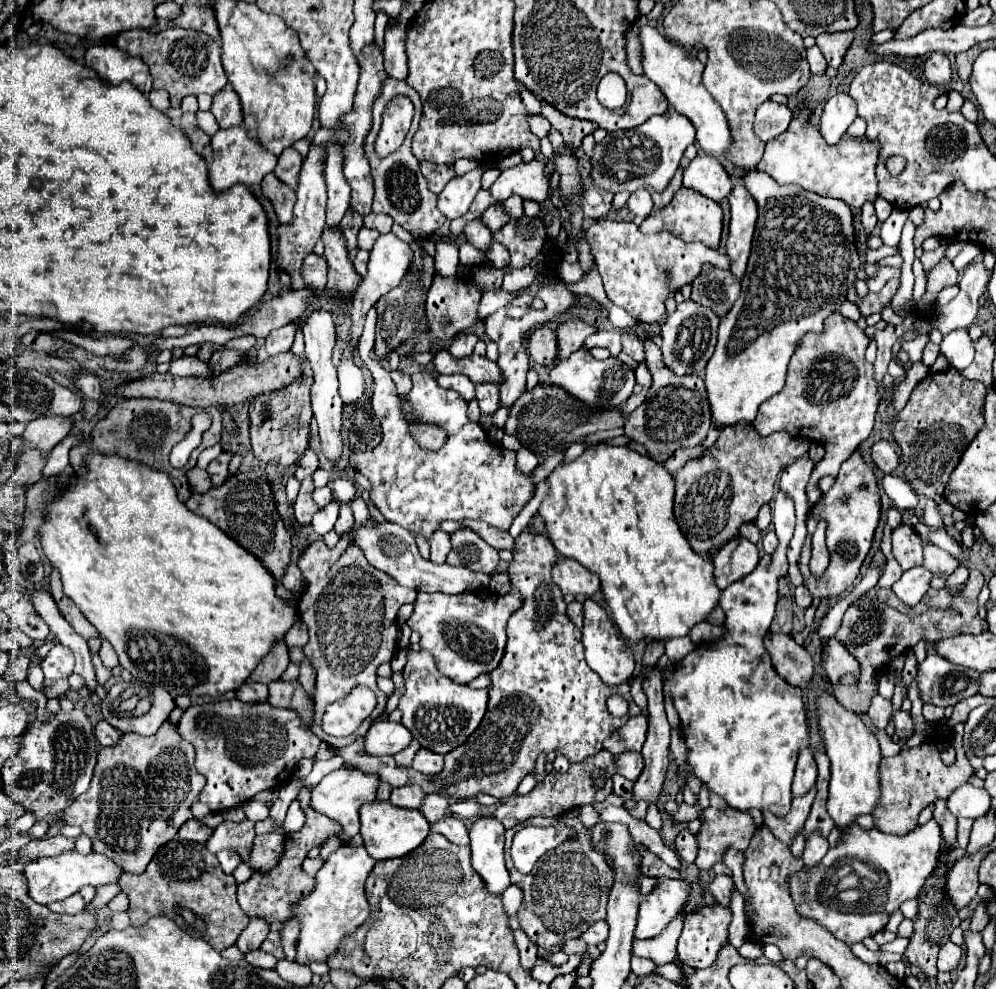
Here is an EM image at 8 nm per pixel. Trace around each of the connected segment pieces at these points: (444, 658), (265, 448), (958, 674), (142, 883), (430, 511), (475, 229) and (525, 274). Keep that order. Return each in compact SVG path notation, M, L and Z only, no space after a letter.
M516 589L508 595L492 591L478 593L418 593L414 613L408 619L412 631L420 633L420 647L430 651L438 671L458 683L470 683L480 673L490 673L502 659L508 617L522 605Z
M302 375L288 387L256 395L250 403L250 439L254 455L264 463L292 465L308 447L308 425L312 419L310 387L312 375Z
M928 641L928 653L926 659L918 665L916 679L924 703L930 701L934 705L948 707L978 693L980 673L942 659L934 651L934 643Z
M172 839L158 849L144 873L124 873L118 885L130 899L132 927L142 927L154 915L170 915L184 931L206 939L216 951L234 945L250 921L236 901L234 877L222 871L216 855L202 843Z
M372 307L365 318L363 332L359 340L358 352L366 367L372 371L374 377L374 395L372 395L372 409L382 425L382 441L372 451L360 451L350 455L350 467L364 475L370 483L370 499L376 503L380 513L394 523L400 523L414 535L422 535L426 541L434 535L434 531L440 529L440 523L446 519L462 521L462 519L476 519L484 521L492 527L508 531L514 517L528 505L528 501L534 495L534 475L522 473L516 467L516 453L510 449L504 449L500 445L494 445L486 431L480 427L480 423L474 423L468 419L468 403L452 389L438 387L436 379L430 373L414 373L412 375L412 391L408 395L410 401L410 415L418 419L418 423L434 423L442 427L448 433L446 443L438 451L422 449L416 439L410 433L410 421L406 419L406 411L402 411L402 399L394 391L394 383L390 379L390 371L386 371L376 359L370 356L370 350L375 342L375 325L377 322L377 311Z
M476 219L476 221L470 223L470 225L466 225L464 235L466 235L468 243L472 243L478 251L482 251L482 253L488 253L488 251L490 251L492 233L486 231L486 227L482 227L482 221L480 221L480 219Z
M522 267L522 269L512 269L502 283L502 291L520 291L524 287L528 287L532 281L536 279L536 271L532 267Z

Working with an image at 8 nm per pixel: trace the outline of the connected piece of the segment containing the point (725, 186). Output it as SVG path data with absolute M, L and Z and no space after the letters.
M698 155L684 169L684 187L698 189L698 193L722 203L732 191L732 181L718 159L710 155Z

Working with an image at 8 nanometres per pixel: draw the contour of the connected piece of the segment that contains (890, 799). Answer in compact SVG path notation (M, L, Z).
M954 732L948 738L953 738L951 743L956 750L956 761L952 765L944 765L938 749L928 743L918 747L906 747L898 755L882 759L882 767L880 767L882 799L872 813L876 819L876 827L880 831L886 831L892 835L904 835L906 831L910 831L910 827L916 827L918 813L926 805L932 805L938 799L950 797L952 791L956 791L960 785L968 783L970 777L974 777L976 771L964 753L962 736Z

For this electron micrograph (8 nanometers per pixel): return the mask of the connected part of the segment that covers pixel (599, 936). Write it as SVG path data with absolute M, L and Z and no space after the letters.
M596 921L594 925L590 925L590 929L586 933L582 933L582 939L588 945L598 945L608 937L608 925L604 921Z

